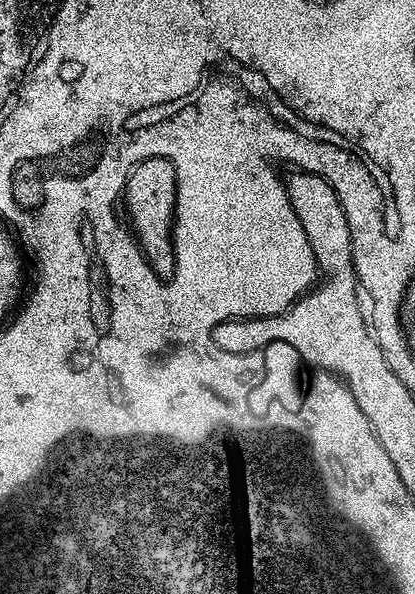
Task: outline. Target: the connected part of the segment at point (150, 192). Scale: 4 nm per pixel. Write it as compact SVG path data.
M150 157L133 166L127 176L127 186L123 189L121 198L122 204L124 206L127 204L126 220L133 233L139 236L138 248L142 249L143 254L147 256L147 262L160 275L170 275L175 272L173 226L176 191L175 166L164 157Z

